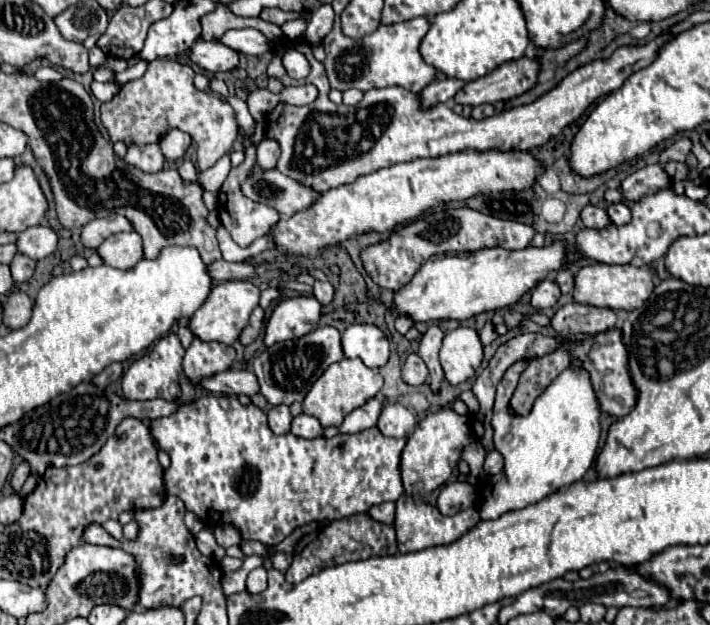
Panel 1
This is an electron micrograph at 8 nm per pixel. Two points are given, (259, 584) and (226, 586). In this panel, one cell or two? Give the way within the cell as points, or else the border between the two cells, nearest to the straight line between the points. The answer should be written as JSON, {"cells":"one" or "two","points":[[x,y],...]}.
{"cells":"two","points":[[246,591],[246,581],[248,575],[255,568],[260,568],[263,565]]}

